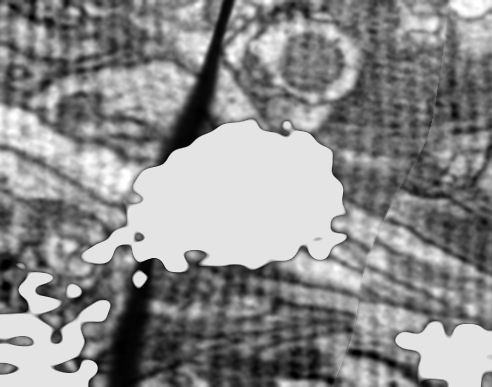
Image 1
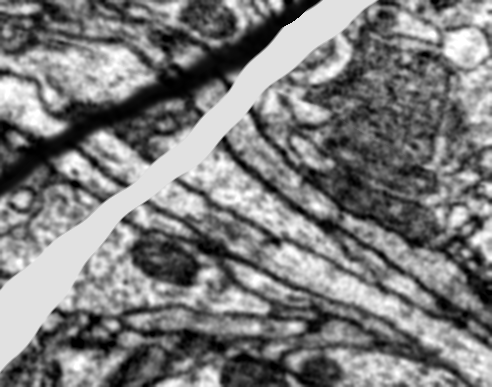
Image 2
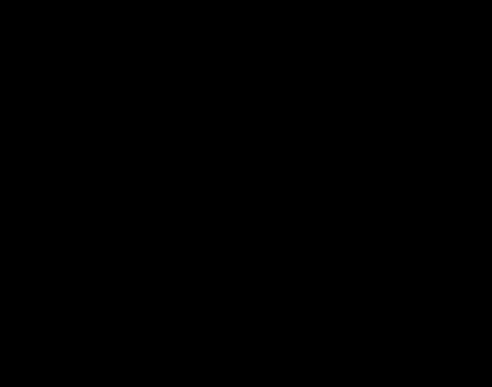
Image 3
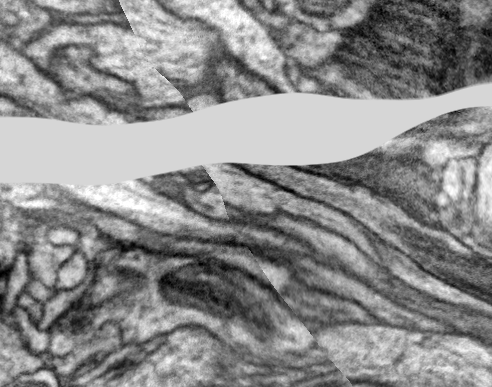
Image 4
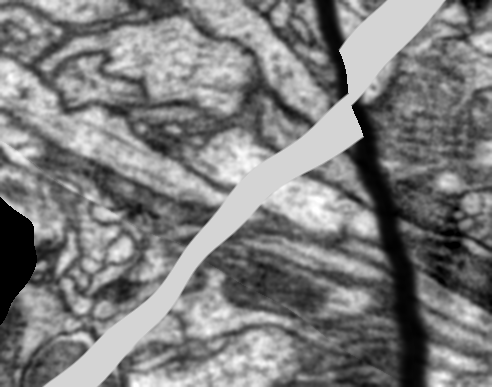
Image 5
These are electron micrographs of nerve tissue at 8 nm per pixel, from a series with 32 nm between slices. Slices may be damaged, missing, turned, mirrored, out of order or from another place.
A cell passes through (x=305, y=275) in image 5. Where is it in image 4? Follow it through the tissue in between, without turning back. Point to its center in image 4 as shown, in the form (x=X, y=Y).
(x=167, y=293)

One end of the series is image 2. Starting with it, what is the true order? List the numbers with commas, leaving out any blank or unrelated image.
2, 1, 4, 5

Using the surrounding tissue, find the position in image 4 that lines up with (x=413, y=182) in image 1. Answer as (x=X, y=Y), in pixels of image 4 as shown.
(x=411, y=202)

